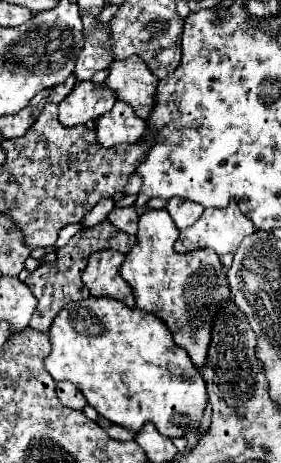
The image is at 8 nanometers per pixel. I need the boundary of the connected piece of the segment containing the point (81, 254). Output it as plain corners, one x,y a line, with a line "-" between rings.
103,221
99,223
97,227
91,227
91,229
83,229
79,231
77,235
71,237
71,241
57,249
57,259
53,263
43,263
37,271
33,271
25,283
27,287
31,289
31,293
35,295
37,299
37,309
31,317
31,323
29,327
31,329
37,329
41,333
47,333
51,321
55,319
55,313
61,311
61,303
67,303
67,301
77,301
77,299
87,299
89,297
89,289
83,285
81,281
81,273
87,265
87,259
91,253
95,251
101,251
101,249
115,249
115,251
121,251
121,253
127,253
129,249
133,249
137,243
137,235
127,235
119,229
115,229
111,223

